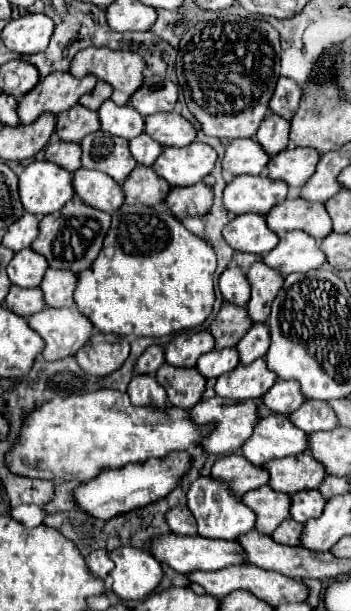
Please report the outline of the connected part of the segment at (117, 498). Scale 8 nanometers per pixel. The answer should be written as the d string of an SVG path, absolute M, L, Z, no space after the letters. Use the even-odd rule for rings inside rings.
M184 457L184 461L146 461L144 465L126 465L124 469L110 469L110 473L100 473L86 485L76 489L76 503L80 509L100 517L110 519L118 513L128 513L138 507L144 507L156 499L166 497L178 483L178 479L188 473L192 457Z

